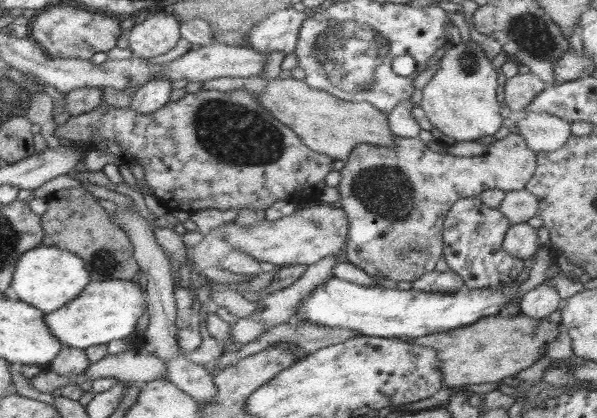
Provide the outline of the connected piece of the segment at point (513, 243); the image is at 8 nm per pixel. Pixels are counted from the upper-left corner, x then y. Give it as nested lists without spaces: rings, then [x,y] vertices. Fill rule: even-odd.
[[[528,223],[512,224],[502,243],[502,249],[517,259],[532,259],[540,249],[537,230]]]

